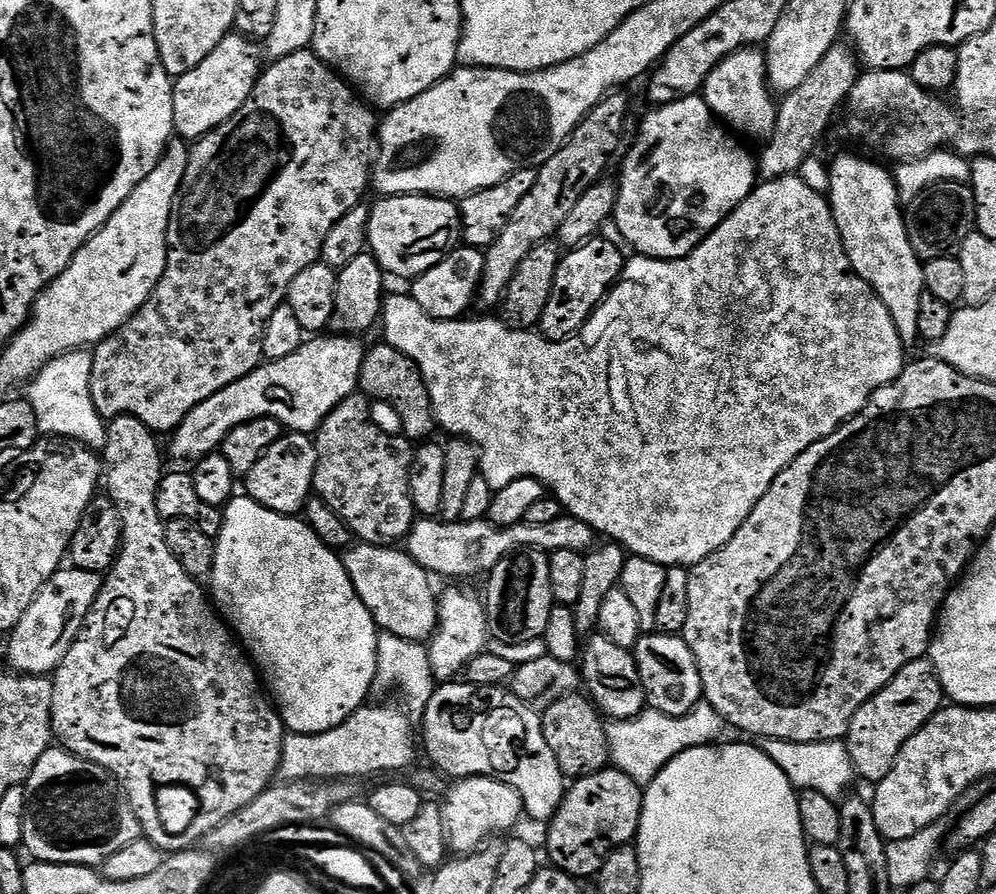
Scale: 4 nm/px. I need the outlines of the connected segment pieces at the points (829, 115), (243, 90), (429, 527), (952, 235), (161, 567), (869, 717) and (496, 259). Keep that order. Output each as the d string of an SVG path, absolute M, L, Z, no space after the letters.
M837 42L833 48L826 50L822 62L810 70L806 82L779 101L776 130L765 143L769 144L765 146L764 153L758 156L758 172L765 181L799 173L802 162L806 162L806 158L819 149L816 147L823 142L836 116L836 107L839 104L841 107L847 101L850 90L861 74L862 64L855 51L847 43Z
M229 34L225 40L218 42L206 58L194 70L175 77L172 85L172 101L174 102L175 135L185 142L201 140L206 134L213 132L222 122L226 122L250 98L257 80L260 79L262 48L247 36Z
M562 515L554 522L549 522L547 526L530 526L526 523L513 524L511 528L502 528L485 518L482 520L460 520L459 522L445 522L440 518L420 518L412 525L408 531L406 541L406 551L408 555L418 562L433 577L439 576L480 576L491 574L494 566L502 562L504 556L509 556L522 548L539 548L541 552L553 553L558 550L574 550L575 552L587 553L594 544L594 533L586 522L570 515Z
M938 181L922 190L906 208L908 237L921 261L959 253L962 242L977 227L976 196L967 183Z
M116 416L116 417L115 417L115 418L113 418L113 419L112 419L112 420L109 420L109 421L107 421L107 424L106 424L106 435L105 435L105 438L104 438L104 447L103 447L103 449L102 449L102 472L103 472L103 475L104 475L104 476L105 476L105 477L106 477L106 494L107 494L107 495L108 495L108 497L110 497L110 499L111 499L111 500L112 500L112 501L113 501L113 502L114 502L114 506L115 506L115 507L116 507L116 509L117 509L117 510L118 510L118 514L119 514L119 515L120 515L120 517L121 517L121 518L122 518L122 530L123 530L123 531L124 531L124 537L123 537L123 538L122 538L122 542L121 542L121 543L120 543L120 554L119 554L119 556L117 556L117 558L116 558L116 562L115 562L115 564L113 564L113 565L112 565L112 567L111 567L111 568L109 568L109 569L108 569L108 571L107 571L107 573L106 573L106 575L105 575L105 576L104 576L104 577L103 577L103 580L102 580L102 587L101 587L101 590L100 590L100 593L99 593L99 594L98 594L98 598L97 598L97 599L96 599L96 601L95 601L95 602L94 602L94 606L93 606L93 607L92 607L92 609L91 609L91 610L90 610L90 614L89 614L89 615L88 615L88 616L87 616L87 617L86 617L86 618L85 618L85 619L84 619L84 625L83 625L83 626L82 626L82 630L81 630L81 631L80 631L80 633L79 633L79 634L78 634L78 638L77 638L77 639L76 639L76 641L74 641L74 643L72 643L72 645L71 645L71 646L70 646L70 650L69 650L69 651L68 651L68 653L67 653L67 654L66 654L66 658L62 658L62 662L61 662L61 663L60 663L60 664L59 664L59 665L58 665L58 666L57 666L57 667L56 667L56 671L55 671L55 673L54 673L54 675L53 675L53 676L52 676L52 677L51 677L51 682L52 682L52 734L53 734L53 737L54 737L54 740L55 740L55 743L56 743L56 744L57 744L57 745L59 745L59 747L61 747L61 748L65 748L65 750L67 750L67 752L72 752L72 753L74 753L74 754L75 754L75 756L80 756L80 757L82 757L82 759L83 759L83 760L89 760L89 761L90 761L90 762L94 762L94 763L95 763L95 764L97 764L97 765L98 765L98 766L102 766L102 767L103 767L103 768L104 768L104 769L106 769L106 770L107 770L107 772L111 772L111 773L112 773L112 775L113 775L113 776L115 776L115 777L116 777L116 779L117 779L117 780L119 780L119 782L120 782L120 787L121 787L121 788L123 788L123 790L124 790L124 794L125 794L125 796L127 796L127 797L128 797L128 804L129 804L129 805L130 805L130 806L131 806L131 807L132 807L132 809L133 809L133 810L134 810L134 814L135 814L135 815L136 815L136 817L137 817L137 818L138 818L138 822L139 822L139 823L140 823L140 831L141 831L141 833L143 833L143 835L144 835L144 836L145 836L145 837L146 837L146 838L147 838L147 839L148 839L148 840L149 840L149 841L150 841L150 842L154 842L154 843L155 843L155 844L157 844L157 845L158 845L158 847L159 847L159 848L161 848L161 850L163 850L163 851L164 851L164 853L166 853L166 854L171 854L171 853L174 853L174 852L183 852L183 851L185 851L185 850L188 850L188 849L191 849L191 848L192 848L192 847L193 847L193 846L196 846L196 845L199 845L199 844L196 844L196 843L198 843L198 842L199 842L199 840L200 840L200 843L201 843L201 841L203 841L203 840L204 840L204 839L205 839L205 838L207 838L207 836L209 836L209 834L211 834L211 832L212 832L212 831L214 831L214 829L215 829L215 828L217 828L217 827L218 827L218 825L219 825L219 824L220 824L220 823L221 823L221 822L222 822L222 821L224 821L224 820L225 820L225 819L226 819L226 818L230 818L230 814L238 814L238 810L242 810L242 806L250 806L250 802L254 802L254 798L258 798L258 794L262 794L262 793L263 793L263 792L264 792L264 791L265 791L265 790L267 790L267 788L271 788L271 787L272 787L272 785L273 785L273 783L274 783L274 781L275 781L275 780L276 780L276 779L277 779L277 776L278 776L278 773L279 773L279 770L280 770L280 759L281 759L281 758L282 758L282 746L283 746L283 745L284 745L284 737L285 737L285 735L286 735L286 729L285 729L285 726L284 726L284 721L283 721L283 720L281 720L281 718L280 718L280 714L279 714L279 712L277 712L277 711L276 711L276 709L275 709L275 707L274 707L274 704L273 704L273 701L272 701L272 700L271 700L271 699L269 699L269 697L268 697L268 696L267 696L267 695L266 695L266 692L265 692L265 689L264 689L264 688L263 688L263 687L262 687L262 680L261 680L261 677L260 677L260 676L259 676L259 675L258 675L258 672L257 672L257 669L256 669L256 668L255 668L255 667L254 667L254 664L253 664L253 661L252 661L252 660L251 660L251 659L250 659L250 656L249 656L249 653L248 653L248 652L247 652L247 651L245 651L245 649L244 649L244 648L243 648L243 647L241 647L241 645L240 645L240 644L239 644L239 643L238 643L238 640L237 640L237 637L236 637L236 636L235 636L235 635L233 635L233 633L232 633L232 632L231 632L231 631L230 631L230 629L229 629L229 627L228 627L228 625L227 625L227 623L225 623L225 621L224 621L224 620L223 620L223 619L221 619L221 617L220 617L220 616L219 616L219 615L218 615L218 612L217 612L217 609L216 609L216 608L215 608L215 607L213 607L213 605L212 605L212 604L211 604L211 603L210 603L210 600L209 600L209 597L208 597L208 596L207 596L207 595L206 595L206 592L205 592L205 596L206 596L206 597L204 597L204 592L203 592L203 590L202 590L202 589L200 589L200 588L203 588L203 587L201 587L201 585L200 585L200 584L199 584L199 583L198 583L198 582L197 582L197 580L196 580L196 579L195 579L195 578L194 578L194 577L193 577L193 576L191 576L191 575L190 575L190 574L186 574L186 570L182 570L182 562L178 562L178 558L174 558L174 554L170 554L170 546L166 546L166 538L165 538L165 537L164 537L164 525L165 525L165 523L166 523L166 521L165 521L165 520L164 520L164 519L162 519L162 518L161 518L161 517L160 517L160 515L159 515L159 514L158 514L158 502L157 502L157 501L156 501L156 495L157 495L157 494L158 494L158 486L159 486L159 485L160 485L160 479L162 479L162 477L163 477L163 476L164 476L164 474L165 474L165 471L166 471L166 465L164 465L164 464L163 464L163 462L162 462L162 461L160 461L160 452L161 452L161 456L162 456L162 444L159 444L159 442L158 442L158 441L156 441L156 440L159 440L159 439L158 439L158 436L157 436L157 433L154 433L154 432L151 432L151 430L149 430L149 428L148 428L148 427L146 427L146 425L144 425L144 424L143 424L143 423L142 423L142 422L138 422L138 418L134 418L134 417L133 417L133 416Z
M931 659L915 660L902 666L891 682L878 690L878 694L874 694L874 698L870 698L870 702L866 702L850 722L846 743L855 775L871 782L886 778L902 746L906 746L906 742L910 742L910 738L914 738L914 734L918 734L918 730L930 722L945 700L944 688L936 676Z
M617 90L604 97L590 114L582 118L582 122L564 141L564 145L557 150L554 158L547 160L536 173L534 187L530 194L518 202L514 214L510 214L510 222L502 234L484 252L484 269L480 279L478 304L484 308L492 308L503 301L506 290L526 254L534 250L536 244L555 237L560 231L562 222L574 206L578 206L578 198L586 194L593 184L601 183L608 163L616 156L620 148L620 135L624 132L624 119L628 116L628 100L623 91Z

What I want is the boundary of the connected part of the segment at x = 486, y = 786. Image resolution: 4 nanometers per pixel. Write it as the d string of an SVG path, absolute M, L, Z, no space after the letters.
M471 776L468 779L457 779L448 792L448 801L443 801L444 825L448 831L448 847L453 853L467 854L477 851L485 843L487 836L495 832L508 832L520 818L525 815L522 798L509 785L504 784L500 779L490 776Z

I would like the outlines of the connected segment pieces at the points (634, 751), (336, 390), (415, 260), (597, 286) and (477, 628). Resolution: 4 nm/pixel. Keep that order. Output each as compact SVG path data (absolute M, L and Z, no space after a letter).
M701 702L685 716L645 710L629 720L608 720L605 723L605 732L611 763L630 774L634 782L647 786L678 754L691 748L715 745L723 737L720 735L726 732L726 725L718 710L714 710L714 706Z
M320 334L305 339L304 344L290 358L278 358L261 363L246 378L230 382L218 394L206 398L171 433L166 452L176 460L195 462L223 445L226 434L234 426L242 426L258 418L274 418L288 432L312 434L324 419L360 386L360 371L366 344L363 339L339 334Z
M385 196L368 213L368 248L389 277L426 274L462 240L457 201L443 196Z
M601 238L590 239L571 249L561 259L558 274L554 274L554 290L550 290L550 302L546 302L546 310L542 310L538 325L539 335L553 342L569 340L577 335L584 323L592 317L600 301L619 281L625 263L618 248Z
M452 588L441 595L438 600L438 618L436 631L432 633L427 645L430 666L437 681L455 681L463 673L464 667L475 658L479 652L485 651L489 643L488 614L483 599L471 596L460 588Z

